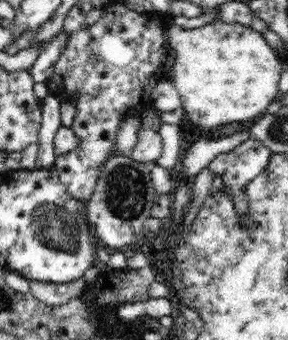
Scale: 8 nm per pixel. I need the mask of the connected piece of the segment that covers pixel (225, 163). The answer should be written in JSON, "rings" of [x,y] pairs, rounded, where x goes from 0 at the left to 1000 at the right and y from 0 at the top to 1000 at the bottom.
{"rings":[[[861,406],[799,447],[760,453],[722,491],[771,515],[774,541],[799,556],[813,609],[844,632],[858,621],[858,582],[844,547],[868,535],[927,482],[944,447],[903,412]]]}

